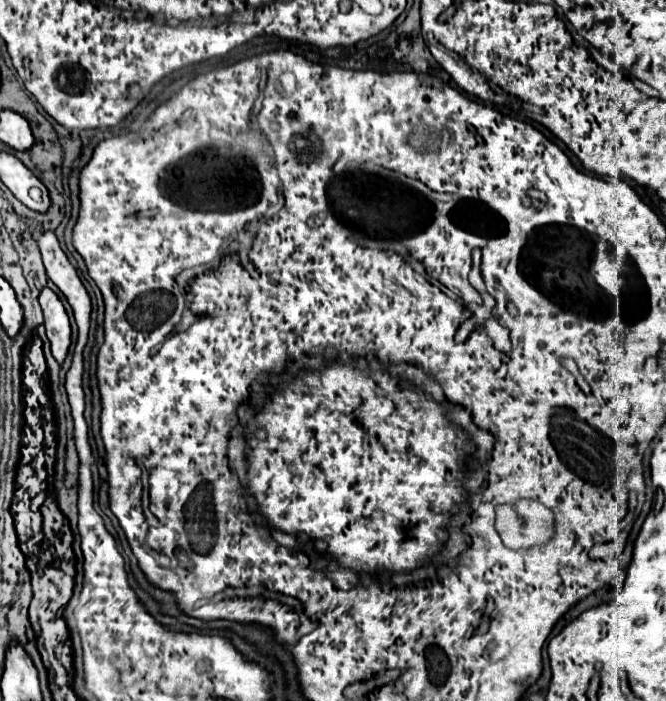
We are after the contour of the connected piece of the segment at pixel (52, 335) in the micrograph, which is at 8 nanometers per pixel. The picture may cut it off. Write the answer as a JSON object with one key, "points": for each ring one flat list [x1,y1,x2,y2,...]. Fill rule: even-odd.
{"points":[[45,287,41,291,39,303,43,307,45,329,47,329,47,337,51,341,51,351,53,351,56,361,63,363,63,359,67,357,69,345,71,345,69,317,65,313,65,307,63,307,61,299,49,287]]}

